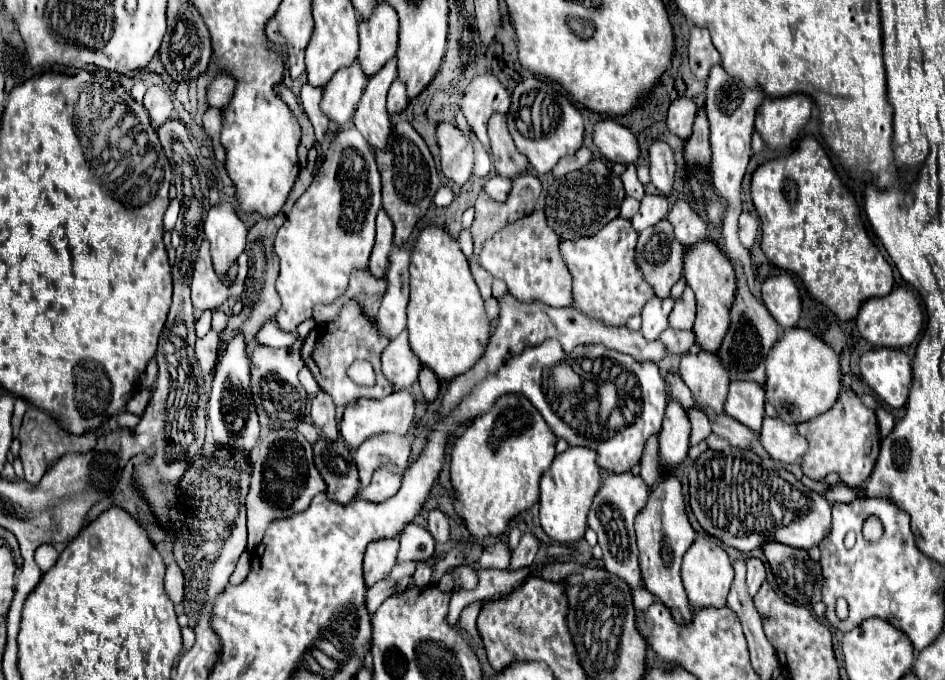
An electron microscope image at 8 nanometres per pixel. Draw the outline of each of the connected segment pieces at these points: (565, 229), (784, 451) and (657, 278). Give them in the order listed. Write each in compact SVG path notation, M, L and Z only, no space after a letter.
M590 162L584 168L556 178L548 188L546 196L546 220L548 226L560 236L568 240L580 240L594 236L608 222L620 216L620 206L624 202L624 188L612 168L602 162Z
M766 418L762 432L762 446L764 450L786 464L798 464L802 456L808 452L808 442L804 436L798 434L794 424L786 424L780 418Z
M664 218L656 226L650 226L640 232L638 246L636 246L636 264L638 270L644 274L644 280L654 288L654 294L666 298L672 286L682 276L682 244L672 234L672 224Z

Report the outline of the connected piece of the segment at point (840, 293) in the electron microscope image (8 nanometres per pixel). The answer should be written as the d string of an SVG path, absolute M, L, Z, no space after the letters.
M804 136L802 144L792 152L760 164L752 176L750 188L762 224L762 250L766 258L774 266L798 274L812 298L830 308L840 320L852 320L864 300L886 296L892 290L894 274L890 264L870 240L854 194L842 182L826 150L814 136Z

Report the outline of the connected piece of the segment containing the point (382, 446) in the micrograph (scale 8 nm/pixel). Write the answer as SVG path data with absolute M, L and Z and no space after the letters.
M376 434L368 438L354 454L354 462L358 466L358 476L360 476L360 486L368 486L374 470L384 464L386 460L394 460L400 466L408 462L410 454L410 440L406 436L384 436Z

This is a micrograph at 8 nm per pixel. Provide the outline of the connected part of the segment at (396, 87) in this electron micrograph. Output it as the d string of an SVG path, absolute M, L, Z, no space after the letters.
M394 80L390 86L390 92L388 92L388 112L392 116L400 114L406 110L408 104L410 104L410 100L406 96L406 86L400 80Z

